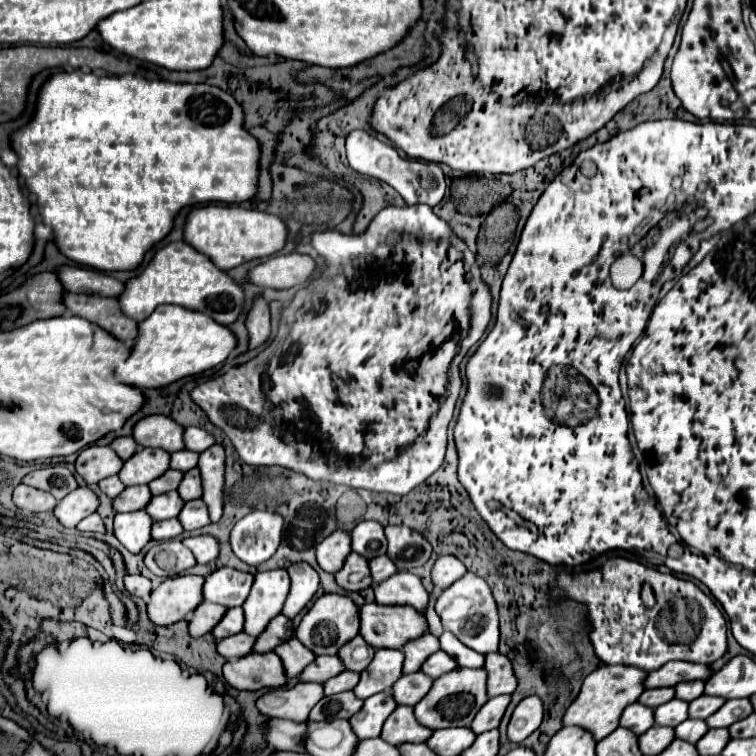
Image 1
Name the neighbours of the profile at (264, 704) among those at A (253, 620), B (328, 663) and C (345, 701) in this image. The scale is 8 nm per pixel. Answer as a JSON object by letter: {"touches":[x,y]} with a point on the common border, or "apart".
{"A":"apart","B":{"touches":[311,681]},"C":{"touches":[312,707]}}

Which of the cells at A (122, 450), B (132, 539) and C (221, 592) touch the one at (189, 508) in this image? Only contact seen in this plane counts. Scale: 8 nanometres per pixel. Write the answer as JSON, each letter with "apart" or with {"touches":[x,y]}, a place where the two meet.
{"A":"apart","B":"apart","C":"apart"}

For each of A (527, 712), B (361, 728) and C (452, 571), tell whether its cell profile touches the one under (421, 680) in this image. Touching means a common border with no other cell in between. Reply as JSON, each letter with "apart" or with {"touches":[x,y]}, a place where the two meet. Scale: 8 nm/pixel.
{"A":"apart","B":{"touches":[393,698]},"C":"apart"}

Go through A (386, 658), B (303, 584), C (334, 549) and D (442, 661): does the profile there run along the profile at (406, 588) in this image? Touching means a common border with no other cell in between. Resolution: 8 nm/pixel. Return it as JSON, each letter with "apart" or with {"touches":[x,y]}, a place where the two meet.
{"A":"apart","B":"apart","C":"apart","D":"apart"}

